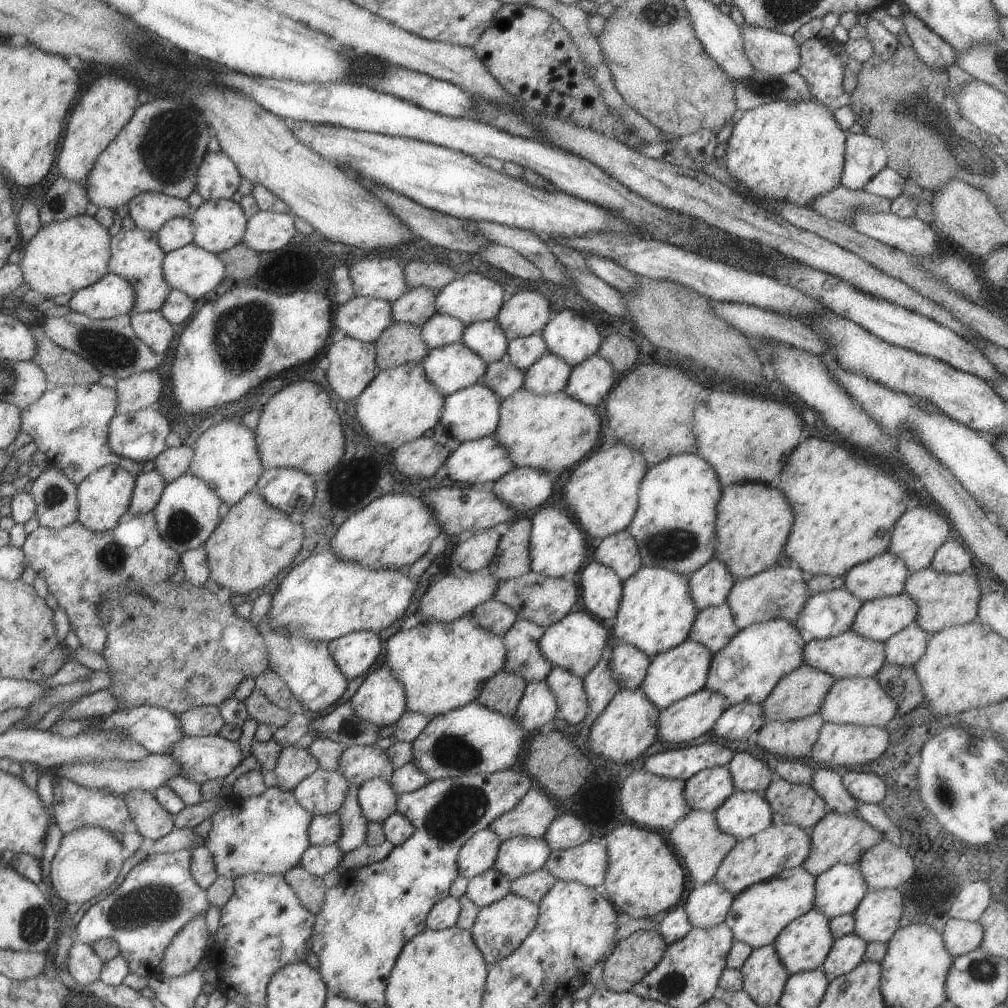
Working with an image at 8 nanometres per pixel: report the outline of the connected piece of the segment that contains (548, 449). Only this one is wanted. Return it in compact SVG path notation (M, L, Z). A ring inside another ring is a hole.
M521 387L512 392L500 402L497 428L492 432L495 442L504 447L506 455L515 467L529 467L546 473L557 473L564 468L573 466L575 462L580 462L586 458L597 442L597 437L601 436L601 420L595 414L594 407L580 403L573 397L566 396L563 391L548 395L536 395Z

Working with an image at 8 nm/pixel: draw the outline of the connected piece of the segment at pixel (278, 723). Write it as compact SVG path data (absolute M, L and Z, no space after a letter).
M253 689L242 703L245 705L249 718L252 718L259 725L267 725L272 728L284 727L290 716L289 711L280 709L257 689Z

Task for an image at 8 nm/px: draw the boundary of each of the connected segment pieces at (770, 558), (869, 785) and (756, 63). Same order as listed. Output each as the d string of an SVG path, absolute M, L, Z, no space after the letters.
M760 482L730 483L721 489L714 522L716 543L712 558L721 561L735 581L775 565L790 531L793 516L782 492Z
M841 772L844 789L858 802L878 805L885 798L885 785L881 777L872 773Z
M741 27L744 53L754 70L770 75L793 72L800 65L800 50L793 37L761 27Z

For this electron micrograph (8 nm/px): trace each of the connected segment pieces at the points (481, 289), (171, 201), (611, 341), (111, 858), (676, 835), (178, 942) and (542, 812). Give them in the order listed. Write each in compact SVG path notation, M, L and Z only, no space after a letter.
M466 273L436 292L433 302L435 312L469 326L495 318L503 304L503 291L499 284L480 274Z
M140 192L128 202L128 215L135 227L156 233L161 225L175 217L189 214L186 199L178 199L158 192Z
M615 333L602 339L596 354L609 361L617 374L623 374L633 368L638 349L631 339Z
M79 827L64 834L53 855L48 878L53 892L66 903L83 904L111 886L128 854L108 830L99 827Z
M691 810L680 818L665 838L671 844L673 852L681 858L683 868L689 872L695 886L704 884L715 874L721 859L738 841L734 836L720 831L712 812Z
M199 915L188 921L164 950L158 969L160 978L191 972L206 952L208 936L204 916Z
M531 786L513 809L494 818L487 827L497 833L501 841L517 835L542 837L557 816L555 806L549 802L550 797Z

